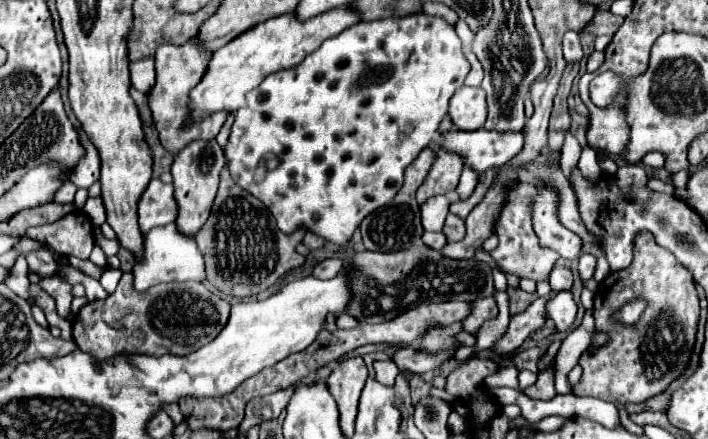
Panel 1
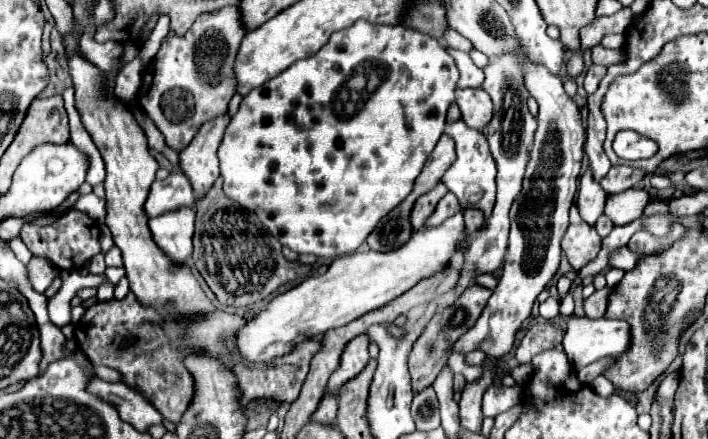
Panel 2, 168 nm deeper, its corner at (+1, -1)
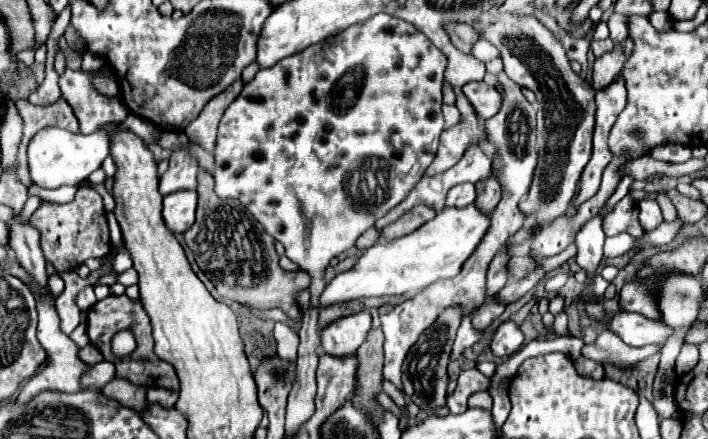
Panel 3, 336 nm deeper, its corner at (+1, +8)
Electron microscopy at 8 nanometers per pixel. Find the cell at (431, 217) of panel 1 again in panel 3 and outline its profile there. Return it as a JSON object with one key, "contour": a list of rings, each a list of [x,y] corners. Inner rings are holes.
{"contour":[[[460,183],[448,191],[446,207],[466,207],[466,205],[474,203],[474,199],[476,199],[474,185],[472,183]]]}

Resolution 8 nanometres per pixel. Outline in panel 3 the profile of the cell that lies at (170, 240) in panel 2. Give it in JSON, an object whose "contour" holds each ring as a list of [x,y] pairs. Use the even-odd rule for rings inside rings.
{"contour":[[[176,191],[164,197],[162,217],[172,233],[184,233],[194,223],[196,191]]]}

